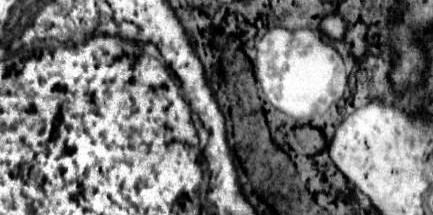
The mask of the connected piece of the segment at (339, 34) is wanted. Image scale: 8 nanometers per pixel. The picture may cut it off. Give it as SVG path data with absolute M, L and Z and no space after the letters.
M326 16L324 22L322 22L322 32L328 36L328 38L334 38L334 40L340 40L344 38L344 32L346 32L346 24L340 16Z

